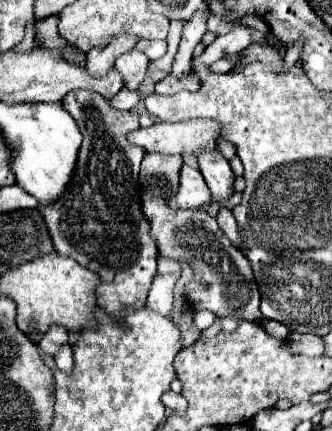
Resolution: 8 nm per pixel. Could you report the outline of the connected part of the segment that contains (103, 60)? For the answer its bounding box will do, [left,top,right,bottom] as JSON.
[86,36,138,76]

